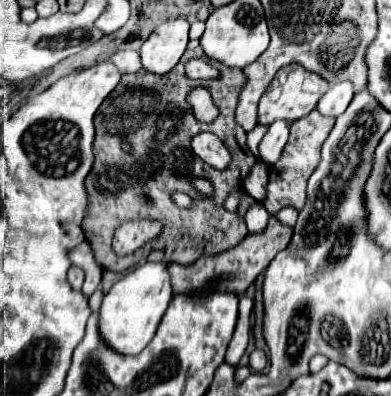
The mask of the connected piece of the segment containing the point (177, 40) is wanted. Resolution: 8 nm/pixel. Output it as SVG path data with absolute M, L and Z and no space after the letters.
M186 19L166 21L142 45L142 65L150 73L164 75L176 67L188 45L190 23Z

